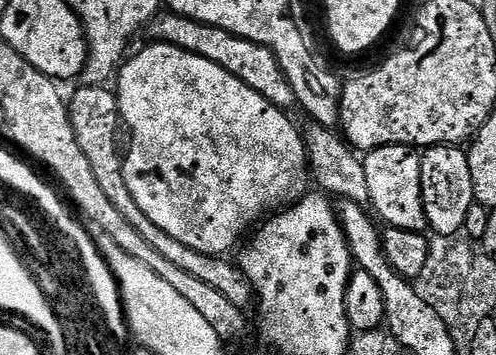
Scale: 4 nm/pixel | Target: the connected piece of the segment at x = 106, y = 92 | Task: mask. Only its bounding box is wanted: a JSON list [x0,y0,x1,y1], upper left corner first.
[69,84,253,309]

